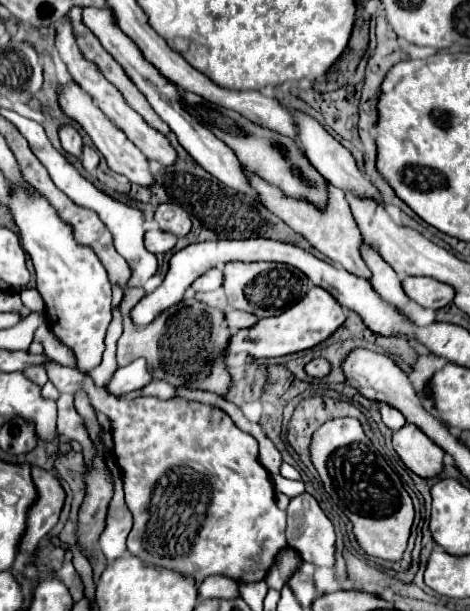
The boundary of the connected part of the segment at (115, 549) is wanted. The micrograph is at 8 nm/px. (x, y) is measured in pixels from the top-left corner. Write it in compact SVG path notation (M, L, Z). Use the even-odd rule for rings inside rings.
M115 477L115 495L109 503L107 527L99 539L99 549L107 557L107 561L115 561L127 553L125 539L131 531L131 513L123 501L123 479Z

